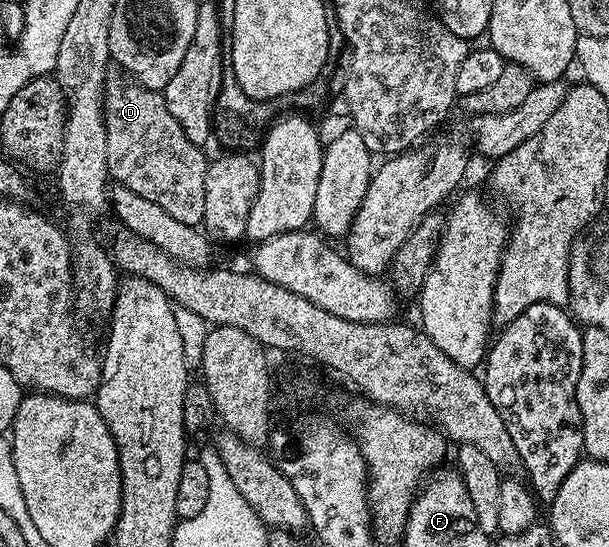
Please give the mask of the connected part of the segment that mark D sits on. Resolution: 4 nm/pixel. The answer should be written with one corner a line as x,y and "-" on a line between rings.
110,72
105,79
105,99
103,112
105,115
105,140
113,143
109,146
109,172
112,180
118,185
125,185
131,191
159,203
167,215
175,215
188,225
200,226
205,220
203,203
205,202
205,184
209,161
204,157
202,146
191,143
187,135
183,135
183,127
175,123
175,115
167,111
164,96
156,89
143,87
139,82
124,72

